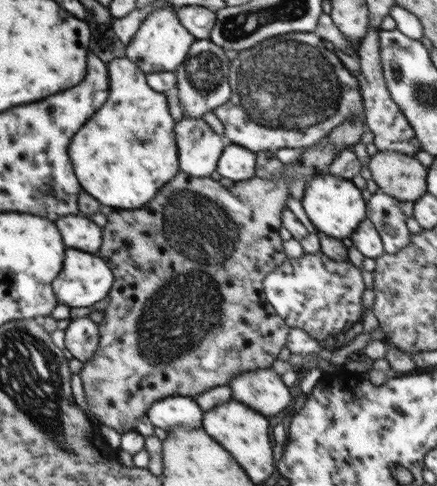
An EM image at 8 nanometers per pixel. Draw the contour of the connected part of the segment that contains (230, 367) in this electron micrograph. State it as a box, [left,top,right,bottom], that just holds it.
[79,138,340,435]

